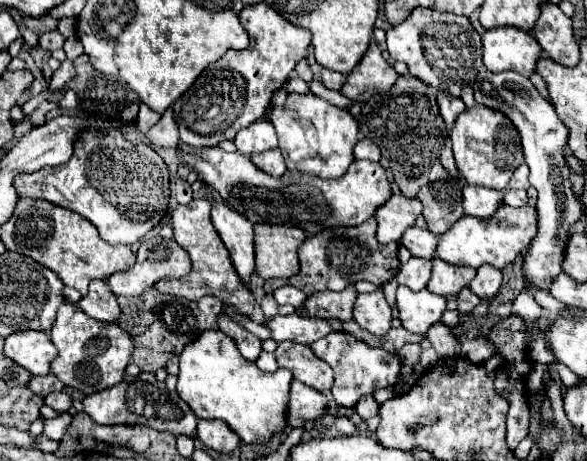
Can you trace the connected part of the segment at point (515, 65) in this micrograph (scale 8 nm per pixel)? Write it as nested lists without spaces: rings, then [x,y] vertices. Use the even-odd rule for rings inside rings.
[[[494,27],[482,35],[482,57],[488,71],[516,71],[530,77],[540,57],[540,45],[524,29]]]

